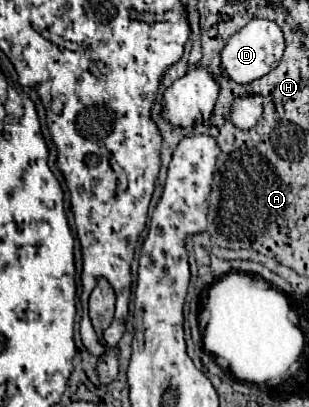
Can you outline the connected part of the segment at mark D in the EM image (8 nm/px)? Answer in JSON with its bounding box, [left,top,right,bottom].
[219,19,285,85]

